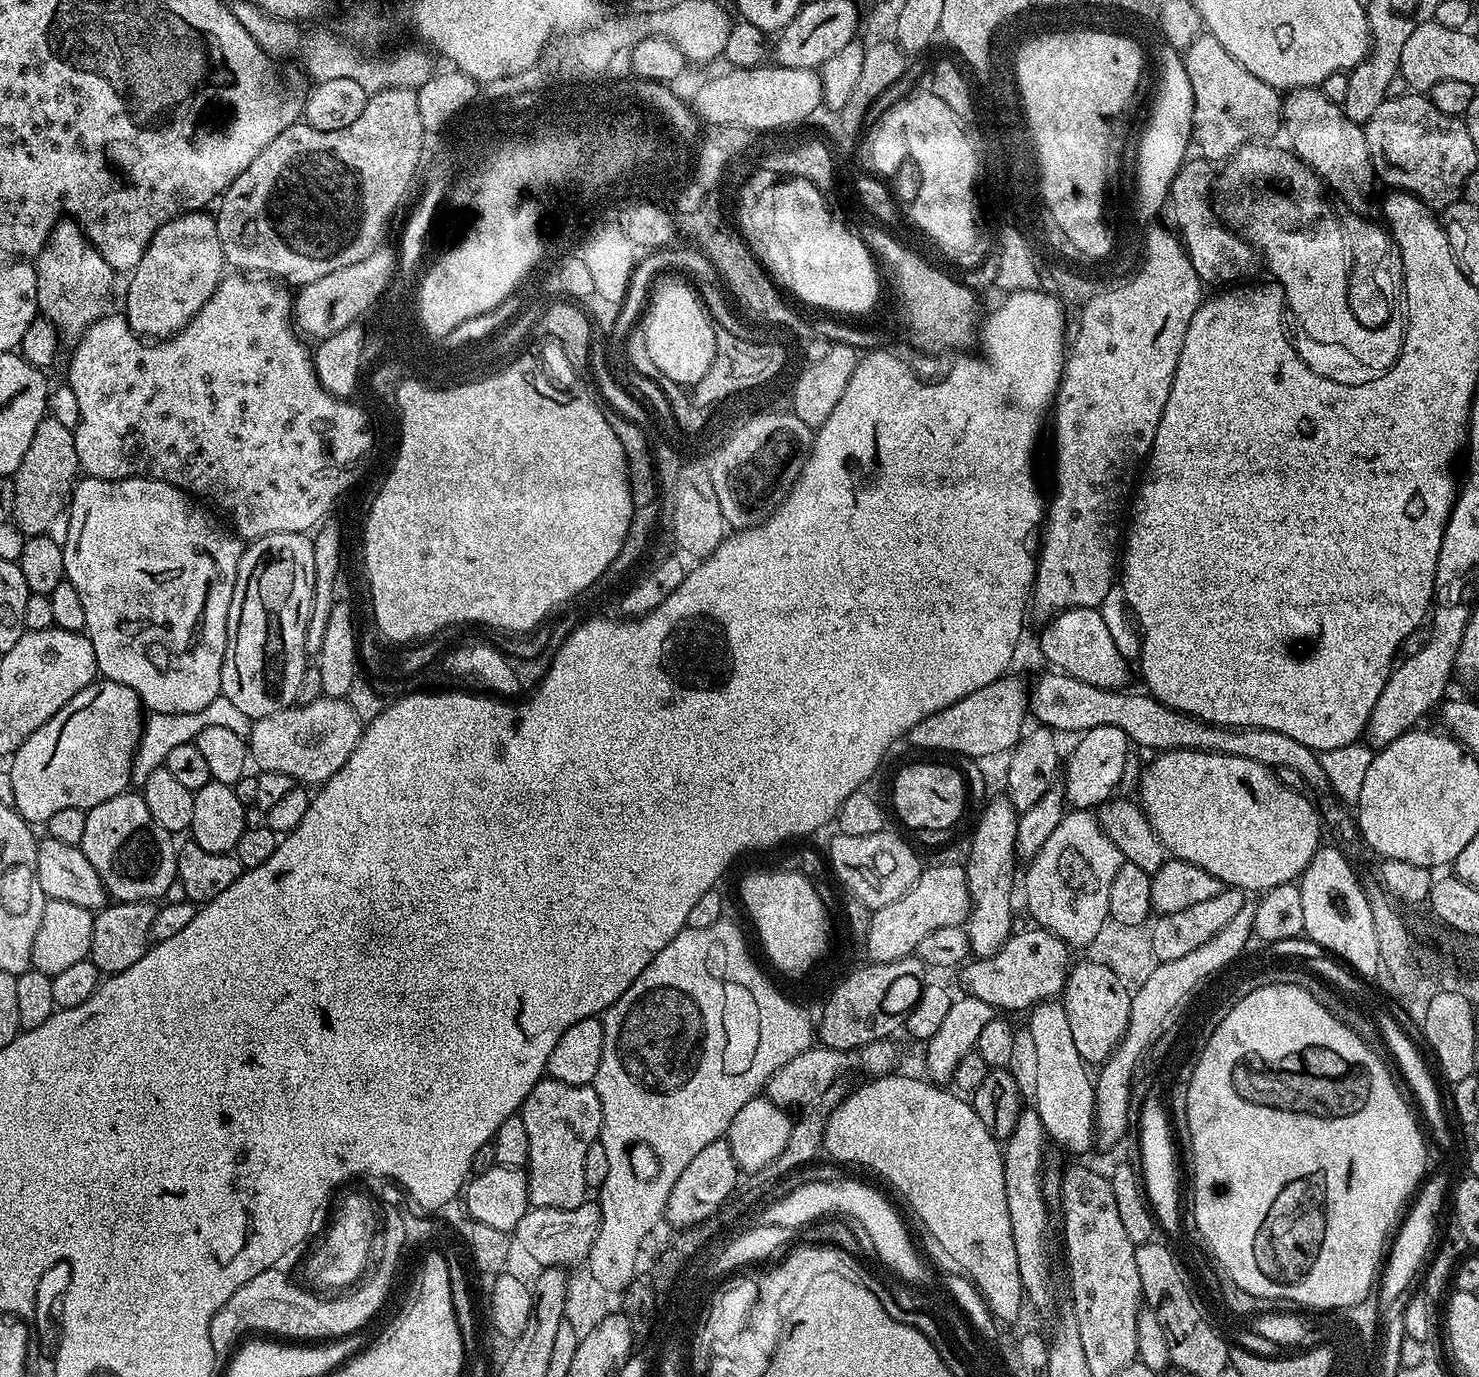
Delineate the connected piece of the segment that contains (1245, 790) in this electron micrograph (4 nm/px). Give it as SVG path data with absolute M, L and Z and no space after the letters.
M1170 748L1153 756L1156 757L1149 764L1145 763L1143 765L1138 783L1138 793L1140 792L1138 803L1148 815L1150 826L1158 834L1158 838L1164 844L1165 849L1175 859L1185 860L1194 866L1202 866L1202 870L1214 874L1214 878L1218 878L1221 885L1229 888L1239 888L1245 894L1269 892L1274 886L1293 883L1304 873L1310 858L1314 858L1314 854L1321 848L1322 817L1317 805L1315 803L1311 804L1304 792L1295 792L1286 786L1282 786L1282 782L1276 777L1275 771L1262 766L1262 762L1250 762L1250 758L1234 758L1230 754L1218 754L1217 752L1196 752L1193 748Z

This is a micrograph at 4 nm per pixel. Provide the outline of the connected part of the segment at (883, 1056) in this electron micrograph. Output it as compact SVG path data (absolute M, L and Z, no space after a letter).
M888 1038L872 1041L856 1049L854 1056L851 1051L840 1051L823 1046L807 1048L802 1054L798 1054L798 1058L790 1058L786 1066L782 1066L768 1079L766 1095L782 1109L803 1110L813 1104L835 1080L851 1073L852 1057L856 1057L856 1068L860 1072L865 1072L865 1077L875 1078L895 1073L897 1071L896 1048L891 1042L892 1040Z

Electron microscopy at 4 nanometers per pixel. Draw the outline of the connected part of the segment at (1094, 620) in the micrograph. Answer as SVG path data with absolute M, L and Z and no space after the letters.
M1067 608L1064 612L1057 612L1047 621L1044 633L1040 636L1040 652L1049 660L1053 669L1059 670L1065 676L1078 678L1078 682L1086 682L1090 686L1120 690L1125 687L1128 680L1130 662L1122 658L1118 646L1114 646L1114 638L1110 634L1106 622L1102 622L1099 608Z

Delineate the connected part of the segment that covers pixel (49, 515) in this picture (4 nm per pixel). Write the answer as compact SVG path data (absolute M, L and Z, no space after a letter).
M45 415L44 420L38 422L38 430L34 430L34 438L30 438L30 450L26 450L22 466L18 466L14 477L16 497L12 520L25 537L42 536L53 531L52 523L59 516L61 519L69 507L72 490L78 483L76 472L81 471L75 431L52 415Z

